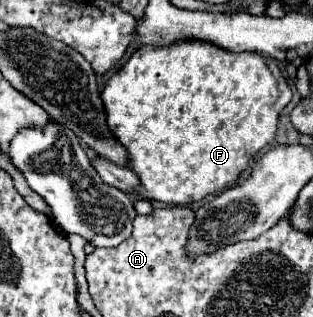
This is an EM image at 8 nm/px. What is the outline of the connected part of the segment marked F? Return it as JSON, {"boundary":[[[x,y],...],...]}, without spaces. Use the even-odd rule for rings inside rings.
{"boundary":[[[175,42],[163,48],[139,48],[129,62],[109,78],[101,100],[111,134],[127,148],[129,168],[137,174],[139,198],[171,206],[189,206],[235,184],[253,154],[273,142],[277,118],[291,100],[291,88],[277,62],[255,52],[233,54],[209,42]]]}

